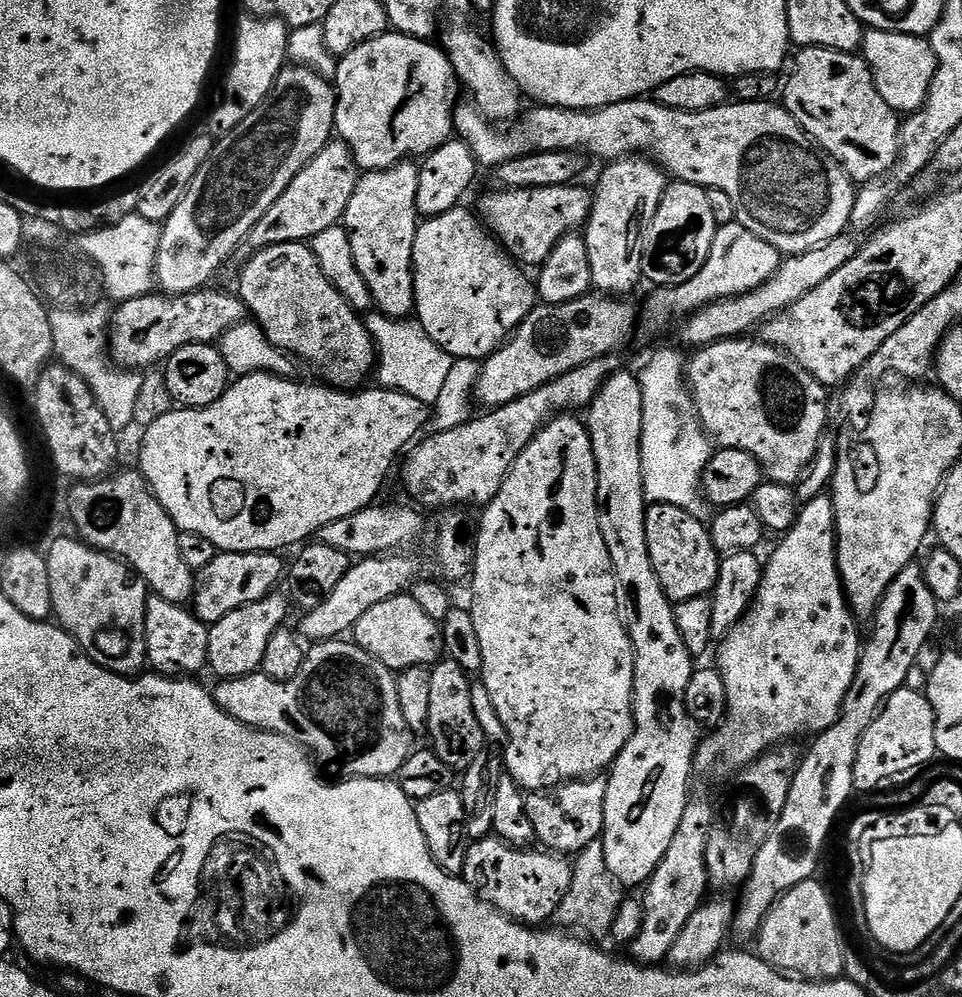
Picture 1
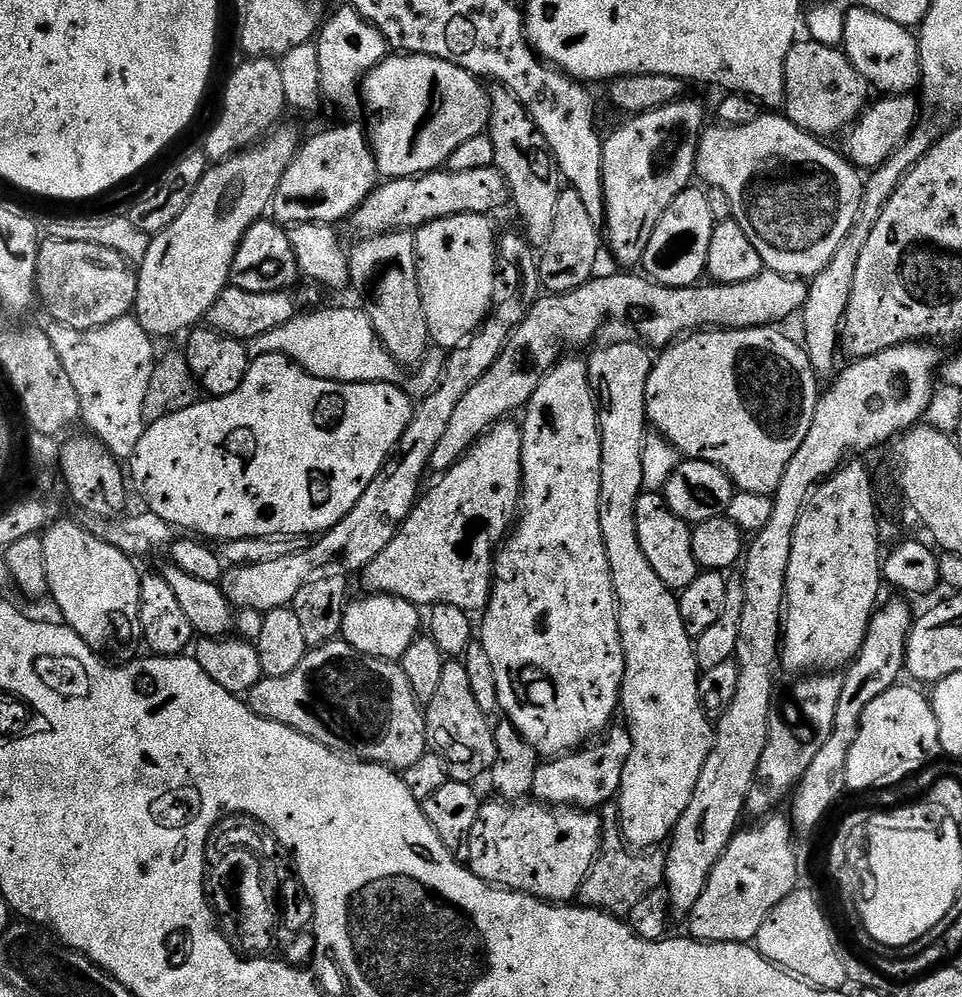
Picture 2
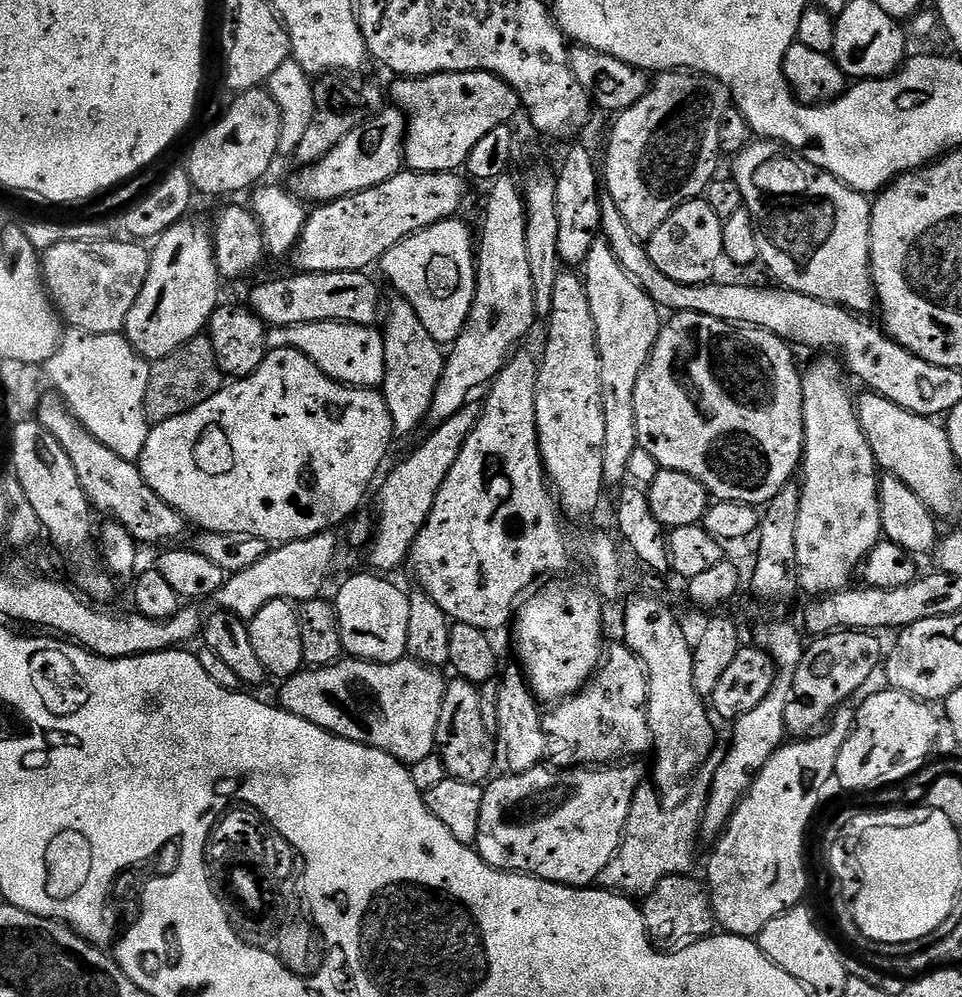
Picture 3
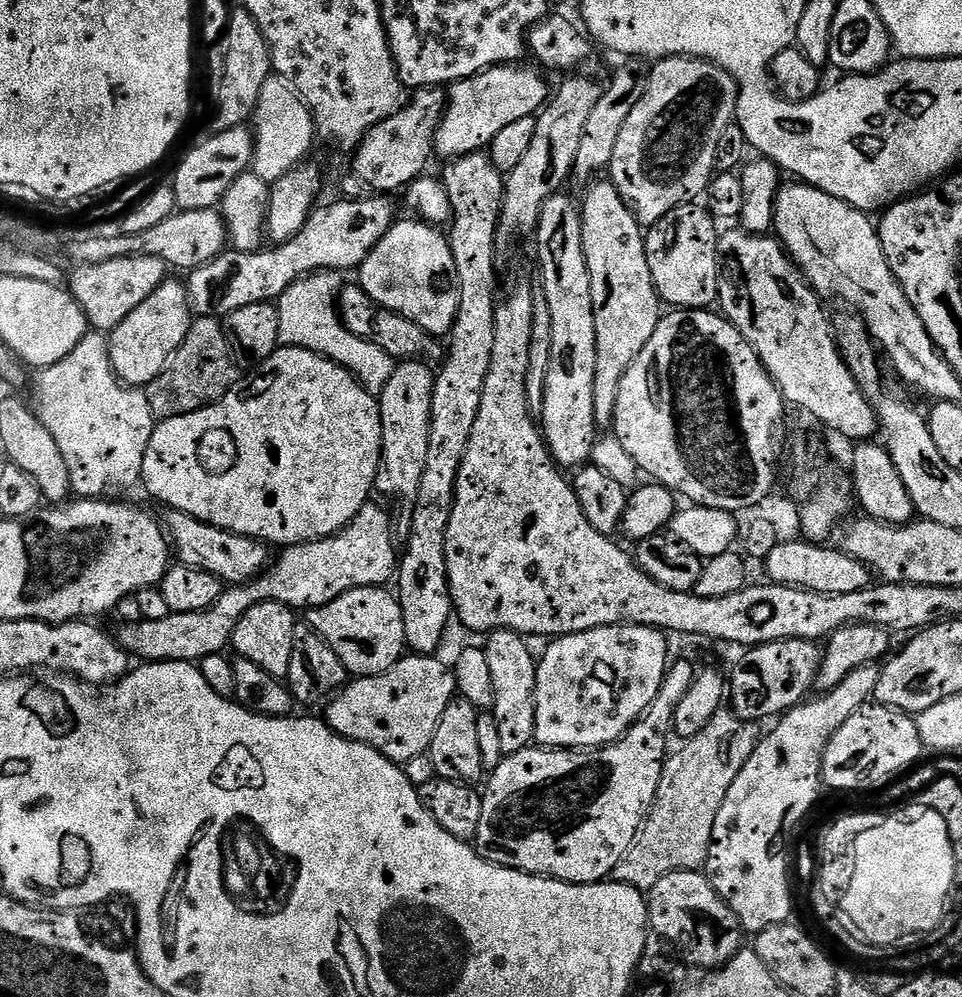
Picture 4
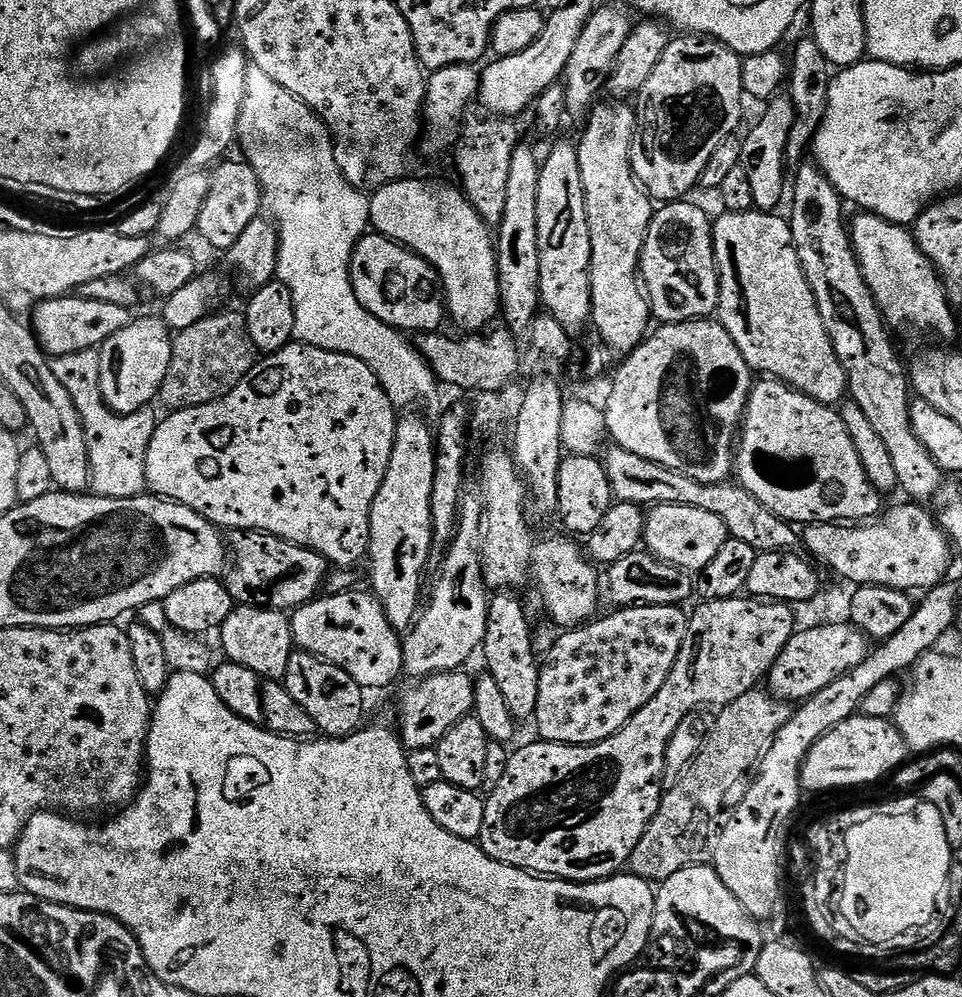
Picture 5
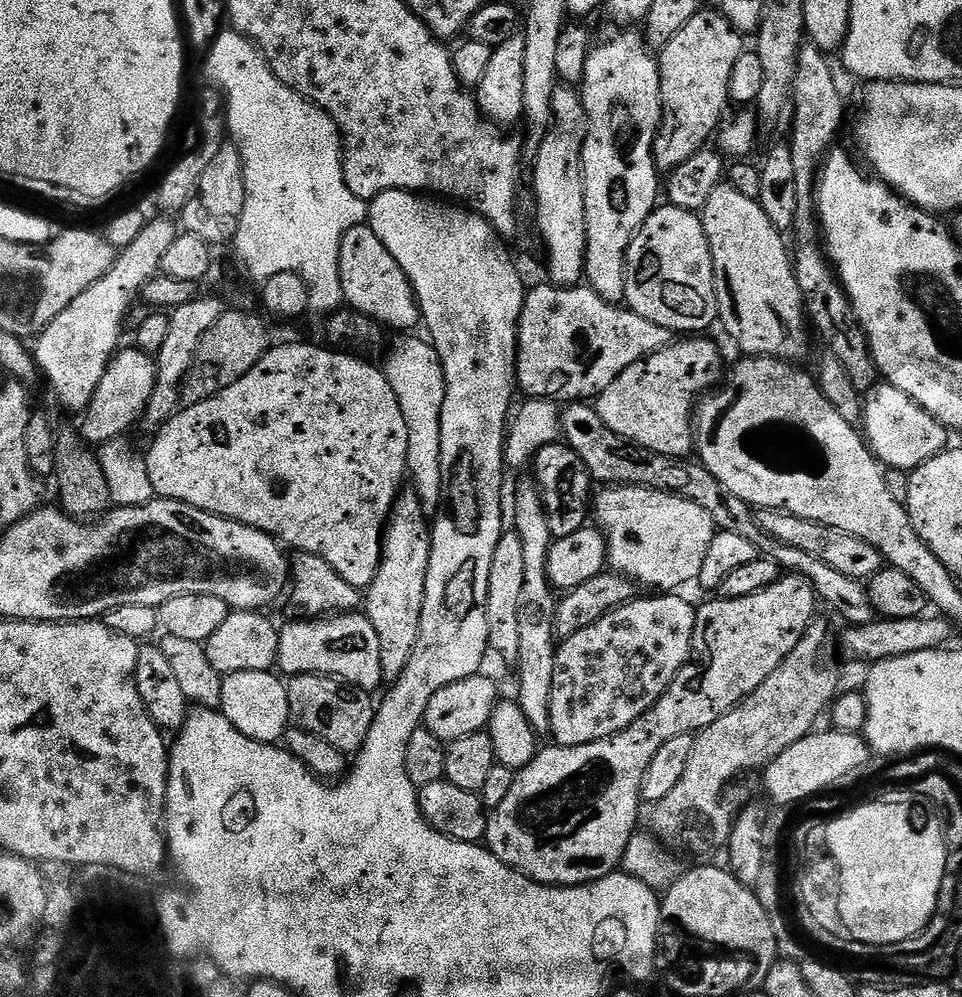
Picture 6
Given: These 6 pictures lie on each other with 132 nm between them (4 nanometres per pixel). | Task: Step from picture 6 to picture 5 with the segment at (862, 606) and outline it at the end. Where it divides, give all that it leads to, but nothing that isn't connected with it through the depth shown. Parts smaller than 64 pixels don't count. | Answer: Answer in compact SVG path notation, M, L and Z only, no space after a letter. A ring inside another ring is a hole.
M619 446L610 448L603 453L602 463L606 478L610 480L610 490L619 503L641 506L673 504L674 506L694 506L707 510L709 514L718 514L718 518L722 518L722 522L728 527L731 539L747 542L749 546L754 546L757 553L794 552L801 547L801 533L787 520L778 518L778 514L766 510L766 506L762 506L762 502L758 502L758 498L754 498L754 494L741 488L739 483L703 484L694 482L694 478L686 478L686 474L678 474L658 462L650 462L650 458L630 454L630 450Z

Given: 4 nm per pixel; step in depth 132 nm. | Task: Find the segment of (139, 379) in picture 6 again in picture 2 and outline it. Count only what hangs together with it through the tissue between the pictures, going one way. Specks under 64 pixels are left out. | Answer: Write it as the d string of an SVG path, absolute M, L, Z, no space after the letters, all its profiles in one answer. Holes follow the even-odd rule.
M284 127L273 128L256 143L213 163L202 182L198 182L198 190L194 190L190 202L186 202L186 210L182 210L182 214L174 218L165 232L157 232L151 237L146 254L138 264L134 309L137 322L148 331L149 336L176 336L179 332L184 334L195 329L207 317L222 290L229 287L234 254L246 230L257 220L265 219L266 213L271 209L274 194L282 182L282 174L286 174L290 162L300 151L302 136L294 129Z

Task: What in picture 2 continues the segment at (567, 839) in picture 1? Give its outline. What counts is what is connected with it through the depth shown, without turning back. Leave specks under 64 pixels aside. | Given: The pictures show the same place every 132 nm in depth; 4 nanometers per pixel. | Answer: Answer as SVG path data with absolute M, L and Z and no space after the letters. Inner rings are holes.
M620 730L613 736L607 736L574 752L565 752L563 756L537 763L532 796L545 806L559 806L564 810L600 810L604 805L613 803L620 791L626 758L630 758L632 735Z

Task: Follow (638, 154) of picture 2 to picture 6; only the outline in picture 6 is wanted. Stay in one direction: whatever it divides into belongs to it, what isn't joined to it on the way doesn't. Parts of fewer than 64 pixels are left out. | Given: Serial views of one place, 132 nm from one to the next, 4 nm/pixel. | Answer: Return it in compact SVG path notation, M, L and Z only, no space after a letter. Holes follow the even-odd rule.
M701 10L694 14L694 18L690 18L690 22L686 22L686 26L682 26L682 30L678 30L678 34L674 34L674 38L670 38L665 48L659 49L660 129L656 131L656 140L652 144L652 156L656 159L657 169L671 170L682 166L686 158L707 145L704 143L708 135L711 132L713 135L714 129L725 119L724 111L730 108L730 70L734 70L734 62L738 62L746 50L744 40L745 37L720 12Z

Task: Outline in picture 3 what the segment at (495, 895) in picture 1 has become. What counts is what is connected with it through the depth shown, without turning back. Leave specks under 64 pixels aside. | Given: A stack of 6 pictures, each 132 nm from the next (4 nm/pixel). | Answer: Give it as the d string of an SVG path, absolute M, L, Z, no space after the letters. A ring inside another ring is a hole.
M639 763L564 766L559 770L541 766L489 779L482 798L482 818L478 818L476 851L490 867L502 872L523 872L526 876L537 876L539 880L549 880L552 884L569 884L572 888L595 885L602 870L606 870L606 862L610 862L620 848L632 799L640 785L645 783L646 776L636 764Z

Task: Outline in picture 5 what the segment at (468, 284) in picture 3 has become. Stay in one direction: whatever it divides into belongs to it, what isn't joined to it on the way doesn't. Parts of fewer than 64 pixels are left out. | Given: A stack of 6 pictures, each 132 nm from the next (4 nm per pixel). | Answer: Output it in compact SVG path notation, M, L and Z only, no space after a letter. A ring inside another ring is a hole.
M365 234L352 252L352 285L359 302L391 328L408 334L434 332L446 320L438 275L416 252L379 234Z

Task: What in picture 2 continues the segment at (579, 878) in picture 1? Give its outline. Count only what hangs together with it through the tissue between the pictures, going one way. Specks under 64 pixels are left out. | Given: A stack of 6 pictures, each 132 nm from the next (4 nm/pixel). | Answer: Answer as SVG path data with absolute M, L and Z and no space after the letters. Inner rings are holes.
M613 802L602 809L602 831L600 834L600 854L596 864L580 887L579 903L585 908L597 908L599 912L608 912L611 916L627 918L630 910L638 906L641 898L646 898L650 890L664 888L667 855L660 850L633 850L624 838L620 828L620 806Z

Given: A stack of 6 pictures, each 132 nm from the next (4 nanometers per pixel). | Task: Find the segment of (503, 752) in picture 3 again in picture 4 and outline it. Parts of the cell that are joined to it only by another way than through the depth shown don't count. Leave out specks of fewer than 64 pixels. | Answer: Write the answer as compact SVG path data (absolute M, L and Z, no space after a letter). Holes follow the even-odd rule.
M500 628L497 632L487 633L482 647L486 663L490 666L490 679L494 682L494 702L491 714L498 726L498 735L505 756L518 754L529 747L536 739L534 730L534 694L536 693L537 657L532 657L528 649L529 641L518 632Z

